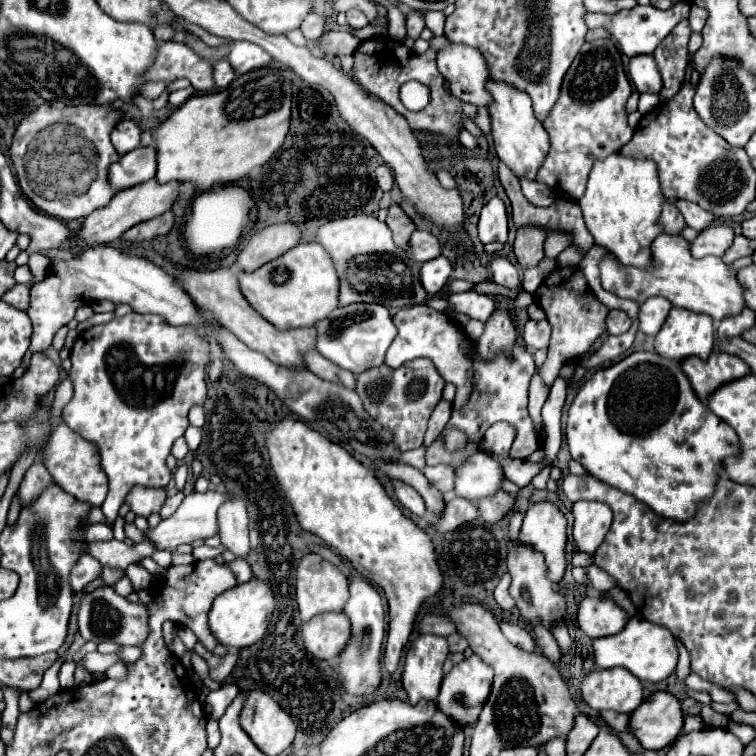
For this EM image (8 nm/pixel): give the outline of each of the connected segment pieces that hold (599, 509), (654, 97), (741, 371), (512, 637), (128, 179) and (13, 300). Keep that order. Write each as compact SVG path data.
M582 500L572 508L574 540L578 550L594 554L612 524L612 510L604 502Z
M640 94L640 104L638 104L638 112L646 114L648 110L656 108L658 104L658 94Z
M714 352L708 360L700 360L696 356L686 358L682 360L682 368L696 396L702 402L706 402L708 396L722 384L744 378L744 374L750 374L750 368L744 364L744 360L726 352Z
M510 622L500 624L500 628L502 628L502 634L504 634L512 644L516 644L518 648L522 648L522 650L526 650L526 652L534 652L534 650L536 650L536 642L534 642L534 638L532 638L532 634L530 634L528 630L524 630L524 628L516 626L516 624L510 624Z
M136 148L108 168L108 184L114 192L148 182L156 174L156 150Z
M16 284L14 288L10 288L4 296L2 296L4 302L12 304L14 308L18 310L26 310L28 304L30 304L30 288L24 286L24 284Z

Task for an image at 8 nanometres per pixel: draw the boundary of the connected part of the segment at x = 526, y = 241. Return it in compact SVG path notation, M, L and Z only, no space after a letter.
M528 226L528 230L526 228L518 230L514 240L514 254L522 268L536 266L544 258L544 252L542 252L544 238L546 238L546 232L542 232L542 228L536 230L534 226Z

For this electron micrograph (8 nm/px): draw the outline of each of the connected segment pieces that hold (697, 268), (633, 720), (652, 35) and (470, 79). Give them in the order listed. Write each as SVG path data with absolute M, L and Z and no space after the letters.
M660 234L650 244L654 268L642 270L634 266L620 264L612 252L606 252L606 256L600 262L600 282L602 288L616 294L618 298L628 298L638 304L644 304L650 296L664 296L668 298L676 308L686 308L698 314L706 314L712 320L722 320L724 316L738 314L744 308L744 290L738 284L736 276L730 272L730 268L716 256L706 256L702 260L694 258L688 248L688 240L682 236L670 236Z
M656 692L630 714L628 730L644 750L660 750L678 738L682 724L680 702L668 692Z
M676 2L668 10L660 10L660 8L654 8L654 6L636 6L632 10L622 10L622 12L612 14L612 16L588 12L584 16L584 20L586 20L588 28L598 28L598 26L606 28L612 34L612 38L616 40L618 48L628 58L632 58L632 56L640 56L640 54L654 54L654 50L658 48L658 44L672 32L672 28L680 20L688 18L688 12L690 12L690 4L688 2Z
M450 42L438 52L438 70L456 98L486 108L492 104L492 96L486 90L490 80L488 64L484 64L484 56L476 48Z

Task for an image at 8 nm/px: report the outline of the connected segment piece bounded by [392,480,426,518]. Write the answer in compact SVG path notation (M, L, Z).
M392 480L392 484L394 484L396 500L398 500L404 508L408 508L412 514L416 514L416 516L422 518L422 516L426 514L426 506L424 506L422 496L420 496L412 486L404 484L402 480Z

